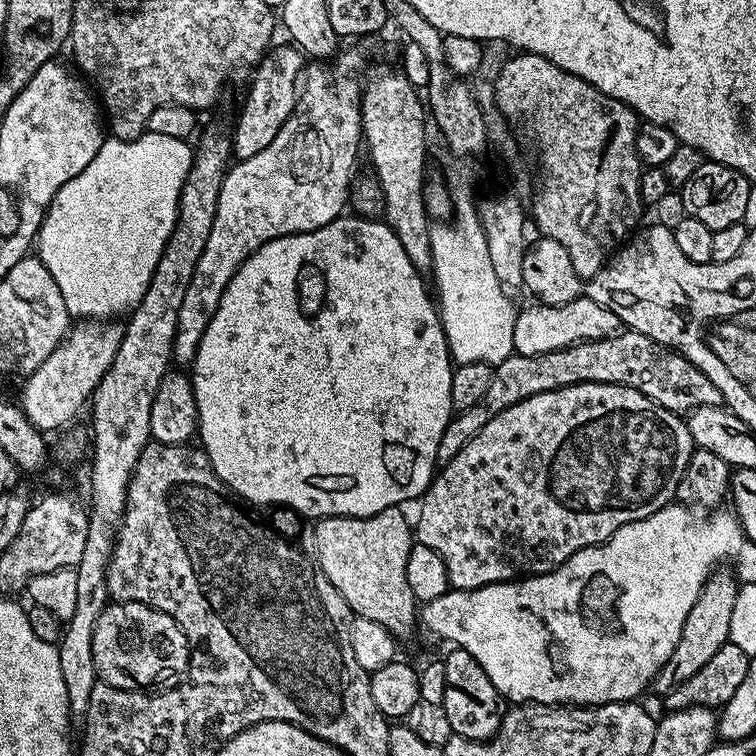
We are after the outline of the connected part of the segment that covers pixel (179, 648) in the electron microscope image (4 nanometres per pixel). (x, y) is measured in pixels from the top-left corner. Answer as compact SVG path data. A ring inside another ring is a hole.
M112 602L108 607L102 610L102 614L98 614L98 622L94 626L94 666L96 667L96 675L103 683L109 684L111 688L124 688L128 692L137 690L152 690L155 689L155 684L164 684L160 686L172 686L181 678L188 675L188 639L186 634L178 626L178 622L174 622L174 618L170 618L170 614L166 614L157 608L151 608L145 604L138 602Z

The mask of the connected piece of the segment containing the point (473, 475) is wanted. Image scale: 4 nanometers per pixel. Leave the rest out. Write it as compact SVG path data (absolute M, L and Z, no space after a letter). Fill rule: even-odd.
M575 384L558 390L546 390L542 394L534 394L490 418L450 463L439 469L438 475L428 486L420 504L420 517L414 520L414 540L422 546L430 546L434 554L446 562L449 585L456 590L474 590L491 584L505 584L507 580L525 576L541 576L553 572L566 558L570 558L578 550L592 548L609 540L622 526L635 520L646 518L667 504L676 500L678 482L682 482L682 474L686 474L686 462L690 462L690 454L694 445L687 423L677 413L666 410L658 402L646 398L638 390L621 384Z

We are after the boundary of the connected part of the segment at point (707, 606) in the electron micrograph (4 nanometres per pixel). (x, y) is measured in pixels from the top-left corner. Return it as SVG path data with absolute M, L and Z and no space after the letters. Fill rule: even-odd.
M724 566L717 567L708 576L708 581L702 586L694 606L690 606L690 614L686 614L686 622L682 626L682 634L678 638L678 646L674 646L674 654L666 658L662 670L658 670L654 681L654 689L658 694L657 697L667 696L670 690L682 686L686 678L694 678L718 650L728 643L730 634L730 617L734 610L734 598L738 594L740 584L737 577L731 572L728 573Z

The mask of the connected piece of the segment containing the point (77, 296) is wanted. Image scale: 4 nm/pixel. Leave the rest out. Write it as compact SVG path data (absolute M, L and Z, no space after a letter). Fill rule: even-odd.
M145 131L144 135L137 140L108 138L105 139L104 145L98 150L98 154L94 154L94 162L90 162L90 166L86 166L86 170L82 170L82 174L70 178L70 182L66 182L62 186L62 190L58 190L58 194L52 199L51 206L48 207L44 221L40 223L38 255L41 262L46 266L46 270L50 270L54 282L58 282L58 290L62 290L62 298L66 302L69 317L79 318L81 321L99 320L108 322L113 318L120 318L116 316L122 315L121 317L123 317L125 314L131 313L132 309L146 294L146 286L150 286L150 278L158 266L158 258L162 258L162 250L176 225L178 198L182 186L186 182L186 174L192 169L192 153L193 149L188 140L170 138L166 134L158 134L157 132Z

